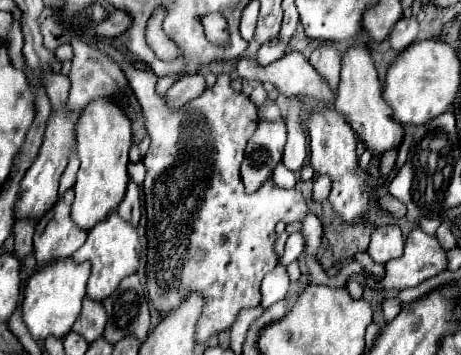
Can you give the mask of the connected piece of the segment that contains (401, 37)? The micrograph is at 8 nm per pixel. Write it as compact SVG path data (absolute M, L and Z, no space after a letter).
M402 18L402 20L398 20L396 26L392 28L390 36L388 36L390 48L396 54L404 52L416 40L416 34L418 34L418 22L414 18Z

